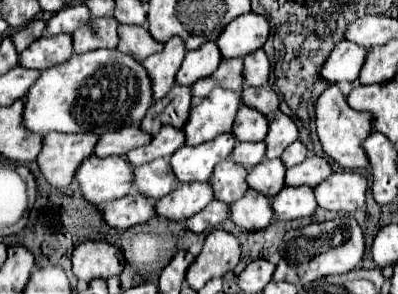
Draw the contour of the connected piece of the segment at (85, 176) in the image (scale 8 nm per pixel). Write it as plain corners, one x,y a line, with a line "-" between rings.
90,155
88,159
84,159
84,161
78,165
74,179
76,179
76,183
80,185
80,195
82,195
90,205
102,207
102,205
106,205
106,203
110,203
110,201
114,201
114,199
120,199
120,197
124,197
124,195
130,193
130,189
132,189
132,187
130,187
130,169
132,169
132,167
130,167
130,163
126,163
124,157
112,155
112,157
100,159
100,157
96,157
96,155

